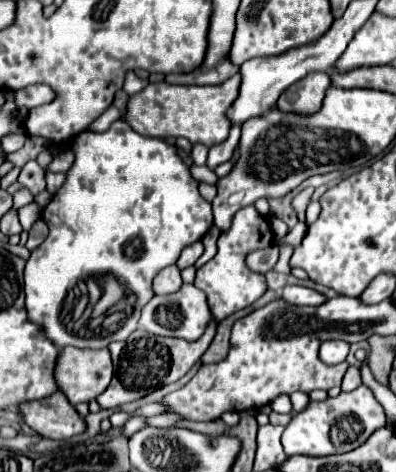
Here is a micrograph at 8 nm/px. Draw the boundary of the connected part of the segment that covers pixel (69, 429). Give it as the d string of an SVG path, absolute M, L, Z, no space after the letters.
M59 391L39 401L23 401L17 407L23 421L41 437L67 439L83 431L85 419Z

